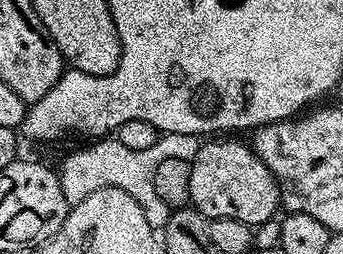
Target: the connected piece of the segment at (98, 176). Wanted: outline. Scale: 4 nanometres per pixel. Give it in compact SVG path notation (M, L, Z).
M167 133L156 139L158 141L146 149L132 149L121 141L109 141L113 139L97 139L89 143L86 149L77 149L74 153L67 154L65 162L62 163L61 169L59 168L63 195L67 203L72 207L95 191L115 187L119 191L127 191L127 195L131 195L131 199L135 199L135 203L143 207L143 215L147 215L147 223L151 223L153 229L164 230L171 211L155 191L155 167L159 167L163 159L194 157L199 148L199 137Z

